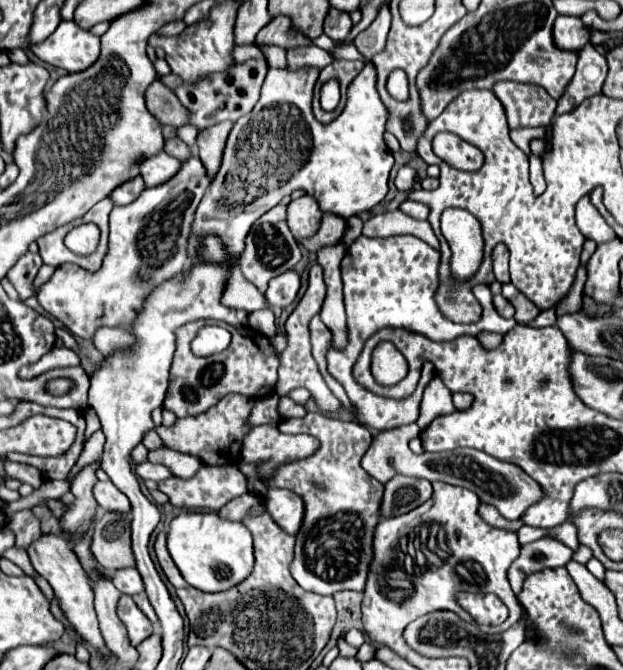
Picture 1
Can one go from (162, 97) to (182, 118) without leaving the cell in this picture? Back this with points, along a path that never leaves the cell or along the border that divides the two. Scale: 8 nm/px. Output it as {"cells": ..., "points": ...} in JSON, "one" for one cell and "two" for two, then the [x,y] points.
{"cells":"one","points":[[168,111]]}

